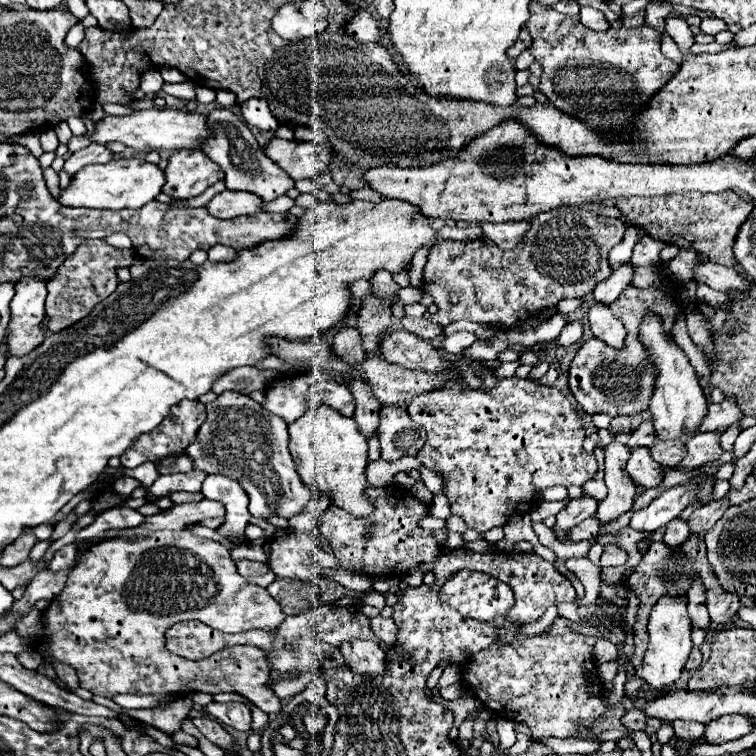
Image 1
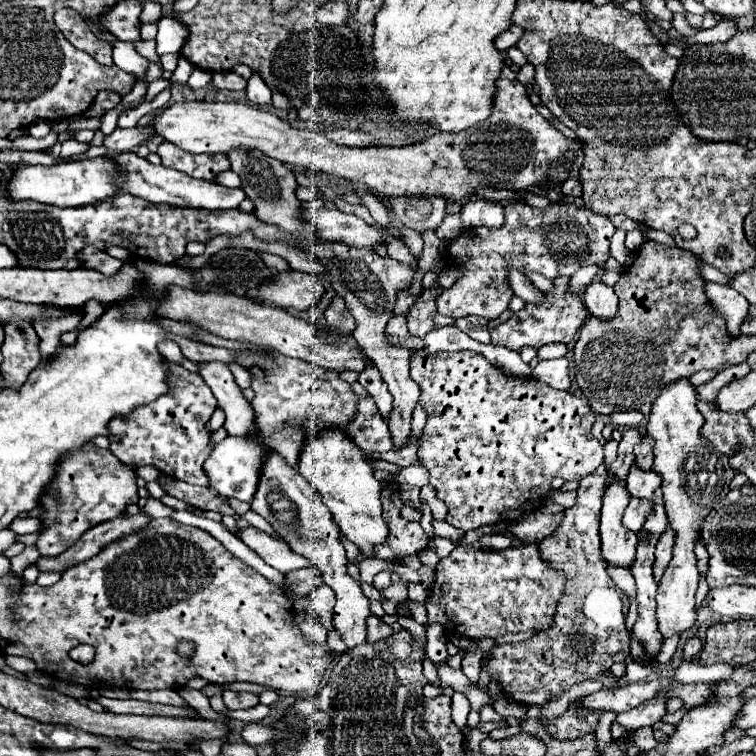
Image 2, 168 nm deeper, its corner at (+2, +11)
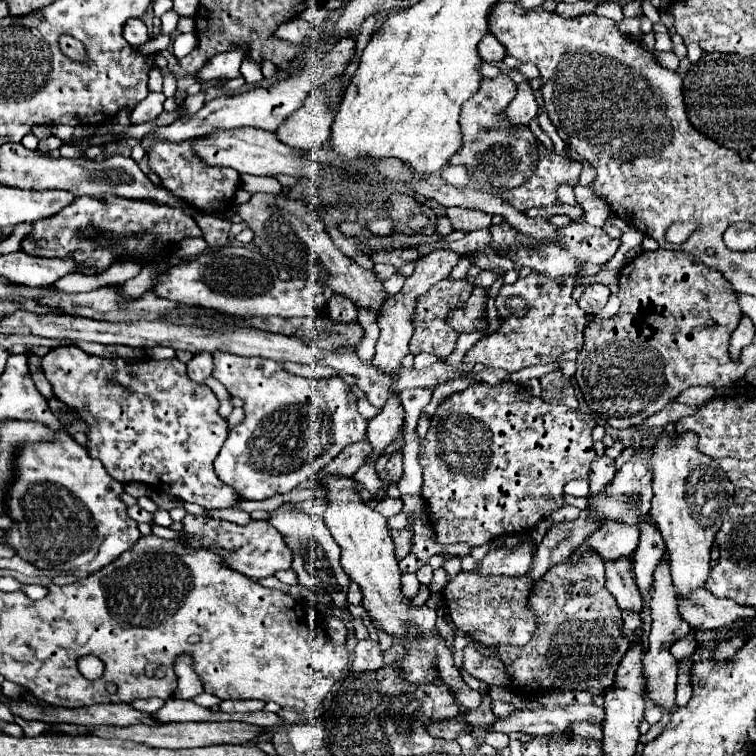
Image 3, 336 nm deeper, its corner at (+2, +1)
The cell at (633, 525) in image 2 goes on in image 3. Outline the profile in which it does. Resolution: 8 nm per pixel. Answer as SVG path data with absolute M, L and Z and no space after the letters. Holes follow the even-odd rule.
M604 523L578 547L578 551L584 551L584 549L590 547L590 549L598 551L604 559L618 559L622 555L632 555L634 553L634 549L638 545L638 535L640 535L638 527L626 527L626 523Z

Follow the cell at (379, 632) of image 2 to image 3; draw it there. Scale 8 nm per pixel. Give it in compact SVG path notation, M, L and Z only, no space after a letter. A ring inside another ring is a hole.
M362 639L356 643L354 649L354 671L372 671L380 669L384 665L384 653L380 651L380 645L372 639Z

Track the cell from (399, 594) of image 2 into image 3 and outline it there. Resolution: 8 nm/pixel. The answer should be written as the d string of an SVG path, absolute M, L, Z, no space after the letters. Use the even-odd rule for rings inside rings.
M404 573L400 581L402 581L402 593L412 599L420 589L420 581L416 579L416 573Z

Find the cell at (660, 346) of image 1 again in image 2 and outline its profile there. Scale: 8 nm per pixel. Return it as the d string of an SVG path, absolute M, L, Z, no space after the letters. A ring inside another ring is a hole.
M688 379L676 381L668 385L660 397L654 401L652 411L648 415L646 431L654 439L654 465L662 481L664 505L668 513L668 525L676 535L674 557L658 585L658 629L662 637L670 637L674 633L686 633L696 623L696 607L694 593L698 587L700 573L696 569L694 545L702 533L702 523L708 513L714 509L718 501L730 491L730 481L736 475L728 463L728 457L718 453L718 449L710 449L710 443L700 435L704 425L704 417L696 409L696 389Z

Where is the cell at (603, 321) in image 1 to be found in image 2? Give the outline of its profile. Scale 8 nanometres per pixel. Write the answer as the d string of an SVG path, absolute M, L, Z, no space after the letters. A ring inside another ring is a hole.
M592 281L586 289L584 289L584 295L582 295L588 311L594 315L594 317L602 317L602 319L608 319L608 317L614 317L614 313L618 311L618 297L614 293L612 287L608 287L606 283L602 281Z

